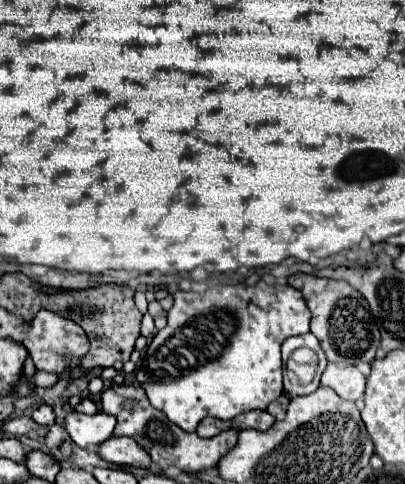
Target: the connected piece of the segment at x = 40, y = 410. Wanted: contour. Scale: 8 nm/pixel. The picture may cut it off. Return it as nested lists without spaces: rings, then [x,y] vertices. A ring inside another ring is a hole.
[[[48,404],[36,406],[34,412],[32,412],[32,418],[34,418],[38,424],[42,424],[42,426],[52,426],[52,424],[56,422],[56,414],[54,414],[54,410],[52,410]]]

